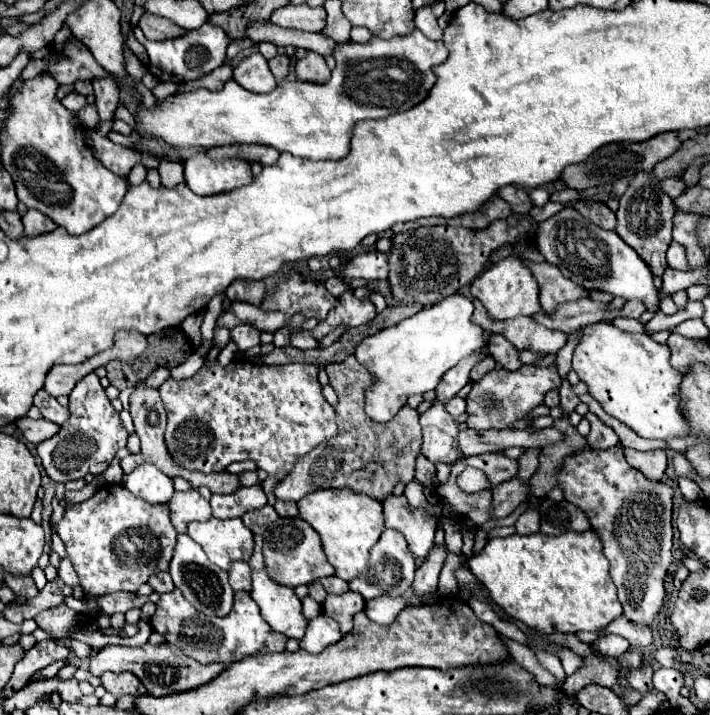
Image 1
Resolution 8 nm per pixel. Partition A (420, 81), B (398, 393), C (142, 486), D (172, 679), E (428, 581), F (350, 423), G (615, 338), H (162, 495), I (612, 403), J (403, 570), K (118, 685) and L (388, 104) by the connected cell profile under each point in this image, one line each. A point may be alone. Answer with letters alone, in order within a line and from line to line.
A L
B
C H
D
E
F
G I
J
K

